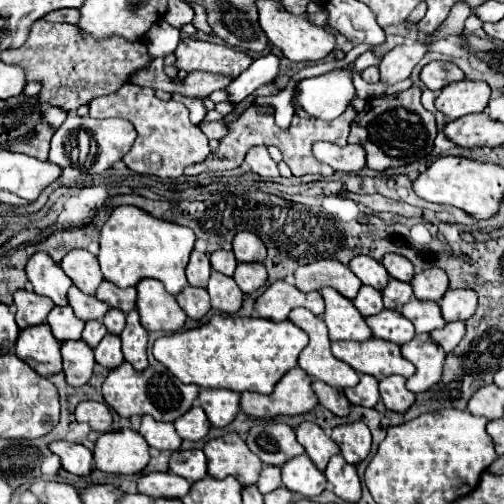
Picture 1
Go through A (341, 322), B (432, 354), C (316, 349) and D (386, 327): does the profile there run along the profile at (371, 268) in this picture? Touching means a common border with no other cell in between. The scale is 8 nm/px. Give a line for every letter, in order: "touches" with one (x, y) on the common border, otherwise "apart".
A: apart
B: apart
C: apart
D: apart

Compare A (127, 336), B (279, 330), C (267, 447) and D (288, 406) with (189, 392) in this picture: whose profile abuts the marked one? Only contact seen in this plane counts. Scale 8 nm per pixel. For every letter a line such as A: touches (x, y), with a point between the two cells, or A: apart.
A: touches (134, 367)
B: touches (177, 378)
C: apart
D: apart

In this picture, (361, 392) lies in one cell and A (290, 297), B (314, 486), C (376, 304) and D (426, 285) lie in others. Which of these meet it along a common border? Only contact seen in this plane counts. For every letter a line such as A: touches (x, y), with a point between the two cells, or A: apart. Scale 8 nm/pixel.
A: apart
B: apart
C: apart
D: apart

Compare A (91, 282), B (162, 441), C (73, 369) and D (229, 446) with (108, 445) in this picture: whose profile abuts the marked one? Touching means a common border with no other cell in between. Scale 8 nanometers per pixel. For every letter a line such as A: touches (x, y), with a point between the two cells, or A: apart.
A: apart
B: touches (146, 440)
C: apart
D: apart

